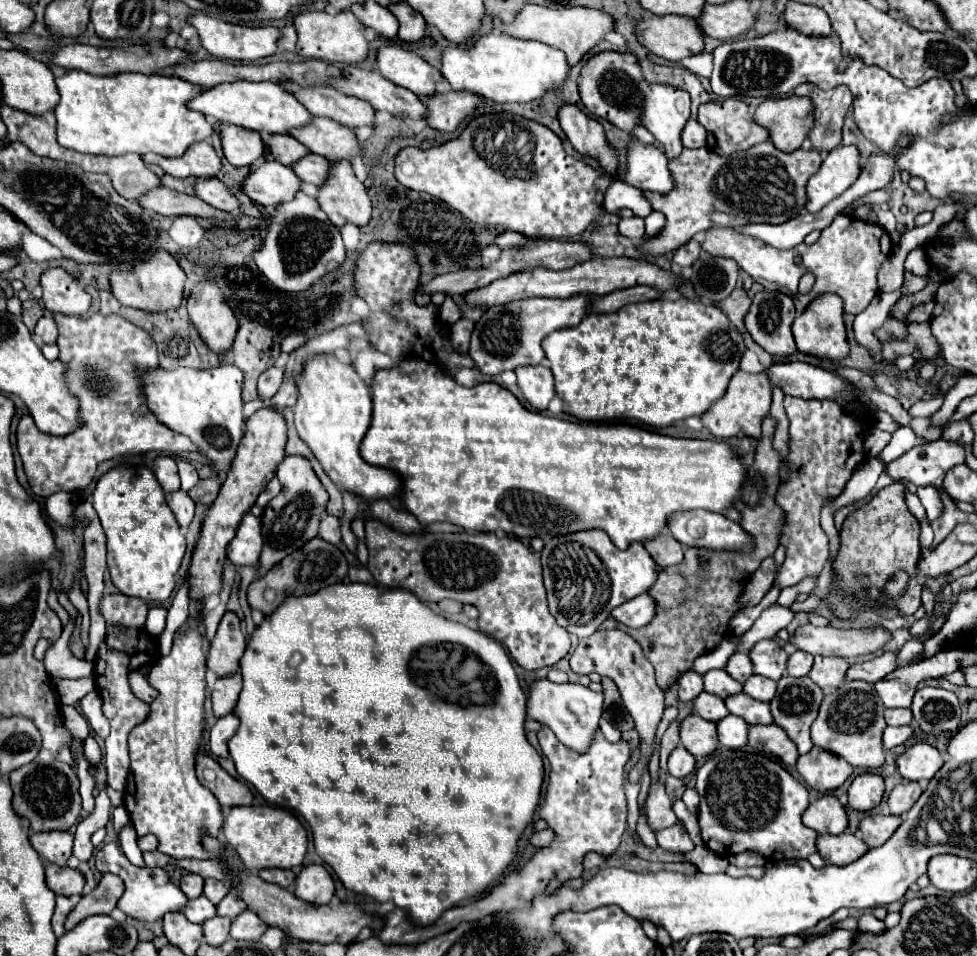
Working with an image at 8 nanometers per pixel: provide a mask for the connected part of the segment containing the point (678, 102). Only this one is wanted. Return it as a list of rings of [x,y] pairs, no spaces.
[[[650,85],[642,125],[662,143],[670,161],[682,153],[682,129],[690,119],[690,97],[672,85]]]

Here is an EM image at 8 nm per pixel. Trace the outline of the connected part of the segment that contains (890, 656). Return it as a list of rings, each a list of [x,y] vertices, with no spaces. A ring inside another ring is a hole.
[[[882,653],[874,661],[864,663],[852,663],[848,667],[846,677],[848,679],[862,679],[868,683],[876,683],[884,679],[888,673],[892,673],[896,667],[896,653]]]

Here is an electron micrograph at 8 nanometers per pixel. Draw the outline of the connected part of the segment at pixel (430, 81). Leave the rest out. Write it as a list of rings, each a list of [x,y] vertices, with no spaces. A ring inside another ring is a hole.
[[[394,45],[382,47],[378,51],[378,67],[388,81],[410,89],[424,99],[436,93],[436,83],[442,79],[440,69],[426,63],[416,53]]]

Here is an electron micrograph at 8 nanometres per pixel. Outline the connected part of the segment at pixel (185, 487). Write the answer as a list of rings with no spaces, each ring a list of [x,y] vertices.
[[[178,461],[178,473],[180,473],[180,481],[182,481],[182,491],[188,493],[196,483],[198,483],[198,471],[192,463],[188,461]]]

